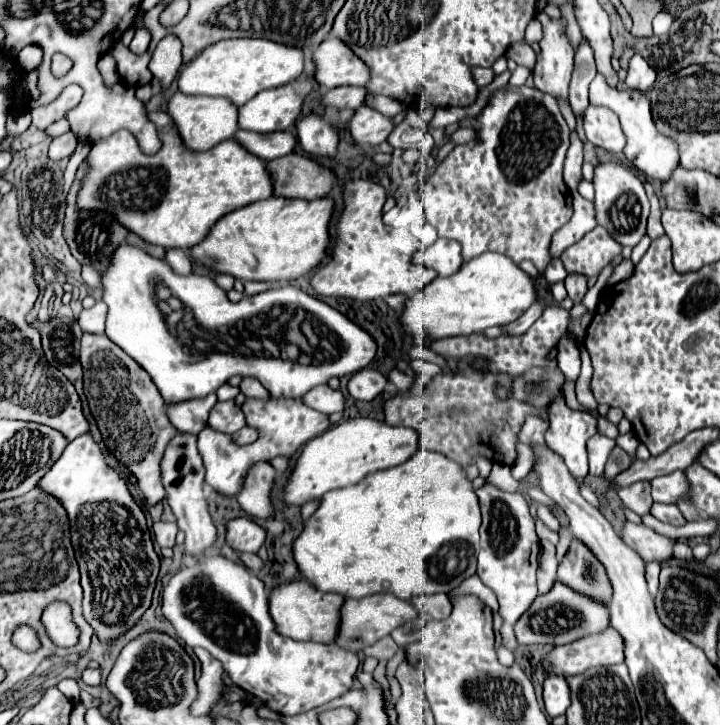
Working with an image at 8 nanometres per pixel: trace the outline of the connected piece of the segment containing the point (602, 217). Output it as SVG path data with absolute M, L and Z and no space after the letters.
M614 161L598 163L594 169L594 217L600 227L604 227L614 241L622 247L636 247L646 235L646 219L650 213L650 203L642 181L626 167Z

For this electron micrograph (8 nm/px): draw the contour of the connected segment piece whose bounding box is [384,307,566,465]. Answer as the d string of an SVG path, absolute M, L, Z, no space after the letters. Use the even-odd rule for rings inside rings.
M546 307L542 317L522 335L516 337L498 337L488 339L486 335L468 335L468 337L448 337L438 339L428 345L434 353L442 355L446 359L446 367L440 375L428 379L420 379L412 385L410 391L398 393L392 399L384 401L384 415L388 425L404 425L412 427L420 435L420 447L428 451L442 453L450 457L452 461L460 465L476 463L478 457L486 457L490 461L502 463L502 465L514 465L518 459L516 443L518 433L524 425L526 415L536 415L548 421L548 407L562 393L564 387L564 375L558 371L556 359L550 359L550 351L556 347L560 337L566 333L566 311L558 307ZM496 385L504 385L510 389L508 399L500 401L494 393Z

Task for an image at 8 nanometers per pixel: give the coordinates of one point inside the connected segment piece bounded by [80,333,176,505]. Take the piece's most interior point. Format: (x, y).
(129, 411)

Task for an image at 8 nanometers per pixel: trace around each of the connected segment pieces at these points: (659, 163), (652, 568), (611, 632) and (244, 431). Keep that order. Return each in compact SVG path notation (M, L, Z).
M596 75L590 83L590 101L604 105L618 115L622 131L626 135L624 155L638 171L642 171L644 175L654 177L658 181L664 181L666 177L670 177L670 171L674 171L674 167L680 161L678 147L674 145L674 141L670 141L670 137L662 137L662 133L658 133L654 129L654 121L650 119L648 97L644 97L640 91L634 91L634 89L614 89L604 81L602 75Z
M660 561L646 563L646 581L648 581L648 589L652 595L656 595L658 591L658 573L660 573Z
M608 627L604 633L582 637L574 643L554 647L542 659L542 669L548 675L572 677L590 667L604 667L624 663L622 637L616 629Z
M246 425L246 427L242 427L238 433L234 433L232 437L234 437L234 441L238 441L240 445L246 445L246 443L254 443L254 441L260 437L260 433L258 433L258 429Z

